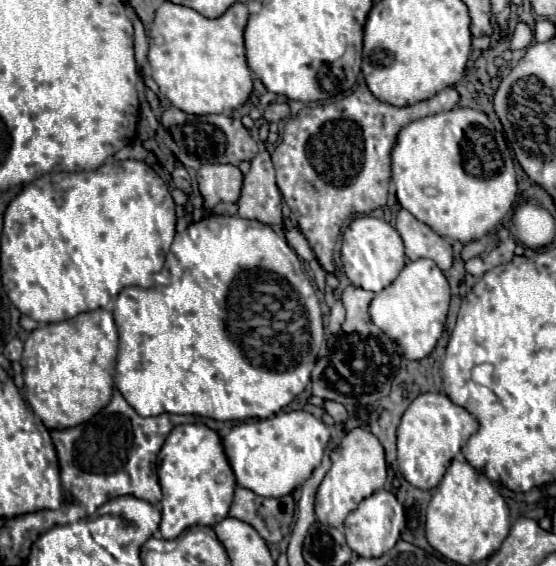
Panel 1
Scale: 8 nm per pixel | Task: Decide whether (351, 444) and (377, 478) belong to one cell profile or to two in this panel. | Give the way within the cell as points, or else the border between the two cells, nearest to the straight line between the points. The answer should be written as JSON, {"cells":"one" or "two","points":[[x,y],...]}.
{"cells":"one","points":[[359,472]]}

